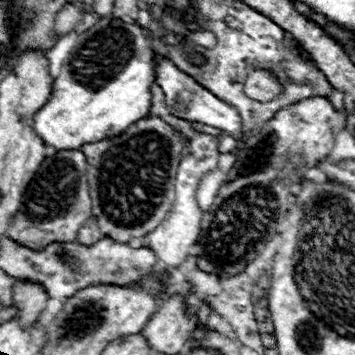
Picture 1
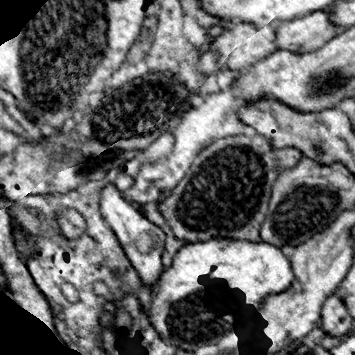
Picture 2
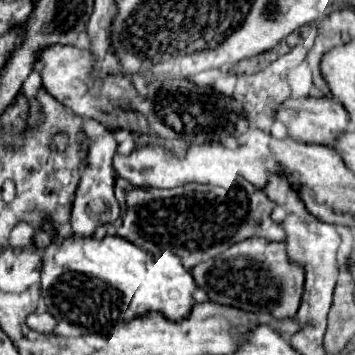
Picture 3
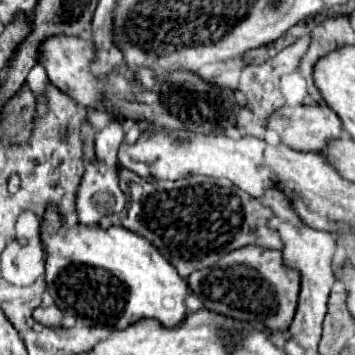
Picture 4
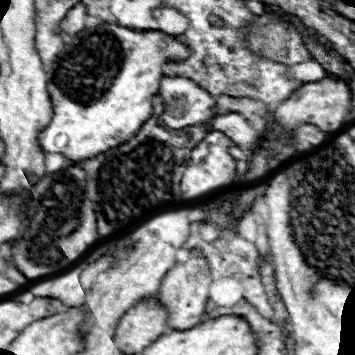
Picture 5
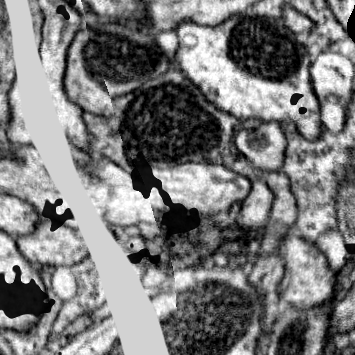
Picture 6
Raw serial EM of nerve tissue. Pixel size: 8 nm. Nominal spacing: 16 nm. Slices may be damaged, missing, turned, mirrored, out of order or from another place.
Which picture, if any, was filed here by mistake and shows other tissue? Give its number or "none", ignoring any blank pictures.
none

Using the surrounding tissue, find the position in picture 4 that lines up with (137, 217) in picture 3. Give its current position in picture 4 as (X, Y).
(142, 209)

